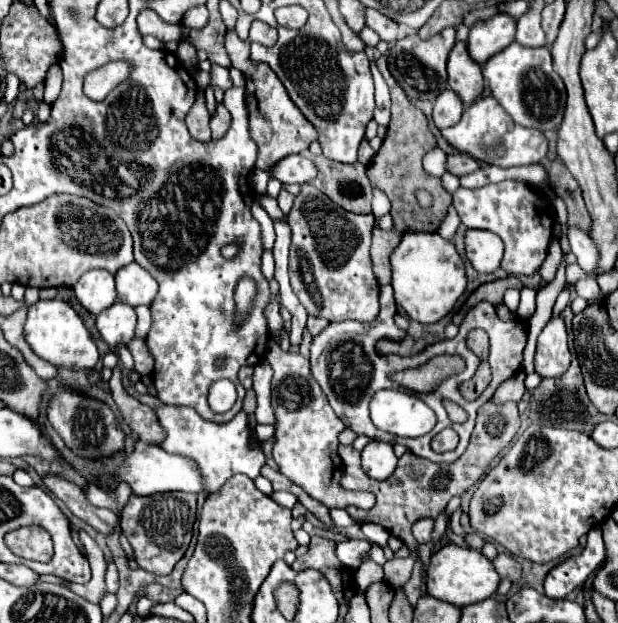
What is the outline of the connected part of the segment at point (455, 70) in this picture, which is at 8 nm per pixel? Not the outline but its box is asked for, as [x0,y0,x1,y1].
[448,42,484,104]

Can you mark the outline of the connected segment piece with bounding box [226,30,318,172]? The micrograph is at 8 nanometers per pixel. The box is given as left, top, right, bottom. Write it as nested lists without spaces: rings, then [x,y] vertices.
[[[234,30],[226,32],[226,50],[230,54],[232,66],[242,70],[242,74],[246,76],[246,102],[248,102],[248,110],[250,110],[250,136],[258,146],[258,160],[256,160],[256,168],[270,172],[270,168],[290,156],[290,154],[300,154],[302,150],[306,150],[310,146],[310,142],[314,142],[318,138],[316,128],[304,118],[304,114],[296,108],[296,104],[290,100],[290,96],[286,96],[284,86],[280,84],[278,76],[272,72],[272,68],[268,64],[254,64],[254,60],[250,60],[250,42],[244,42],[236,36]]]

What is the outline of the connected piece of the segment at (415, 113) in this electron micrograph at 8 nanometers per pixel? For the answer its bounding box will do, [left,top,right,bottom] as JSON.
[366,56,452,285]

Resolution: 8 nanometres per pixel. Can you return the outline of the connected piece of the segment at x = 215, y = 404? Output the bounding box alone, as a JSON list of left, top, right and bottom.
[208,380,236,412]

